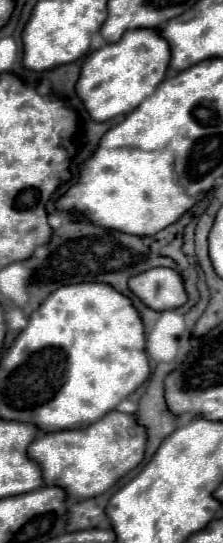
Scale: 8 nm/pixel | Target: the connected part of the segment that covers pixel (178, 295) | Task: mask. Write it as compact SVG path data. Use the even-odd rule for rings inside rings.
M151 268L147 272L141 272L139 276L131 276L129 290L151 310L175 310L187 302L183 278L171 268Z

